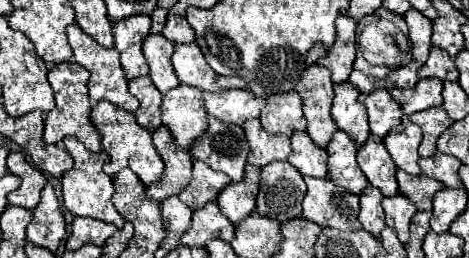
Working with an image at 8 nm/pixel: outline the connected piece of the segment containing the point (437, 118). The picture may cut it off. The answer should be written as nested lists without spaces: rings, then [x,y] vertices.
[[[431,107],[425,111],[413,113],[411,121],[423,129],[423,143],[419,147],[421,157],[431,157],[433,153],[437,153],[437,147],[435,147],[437,137],[453,123],[453,119],[445,113],[443,107]]]

